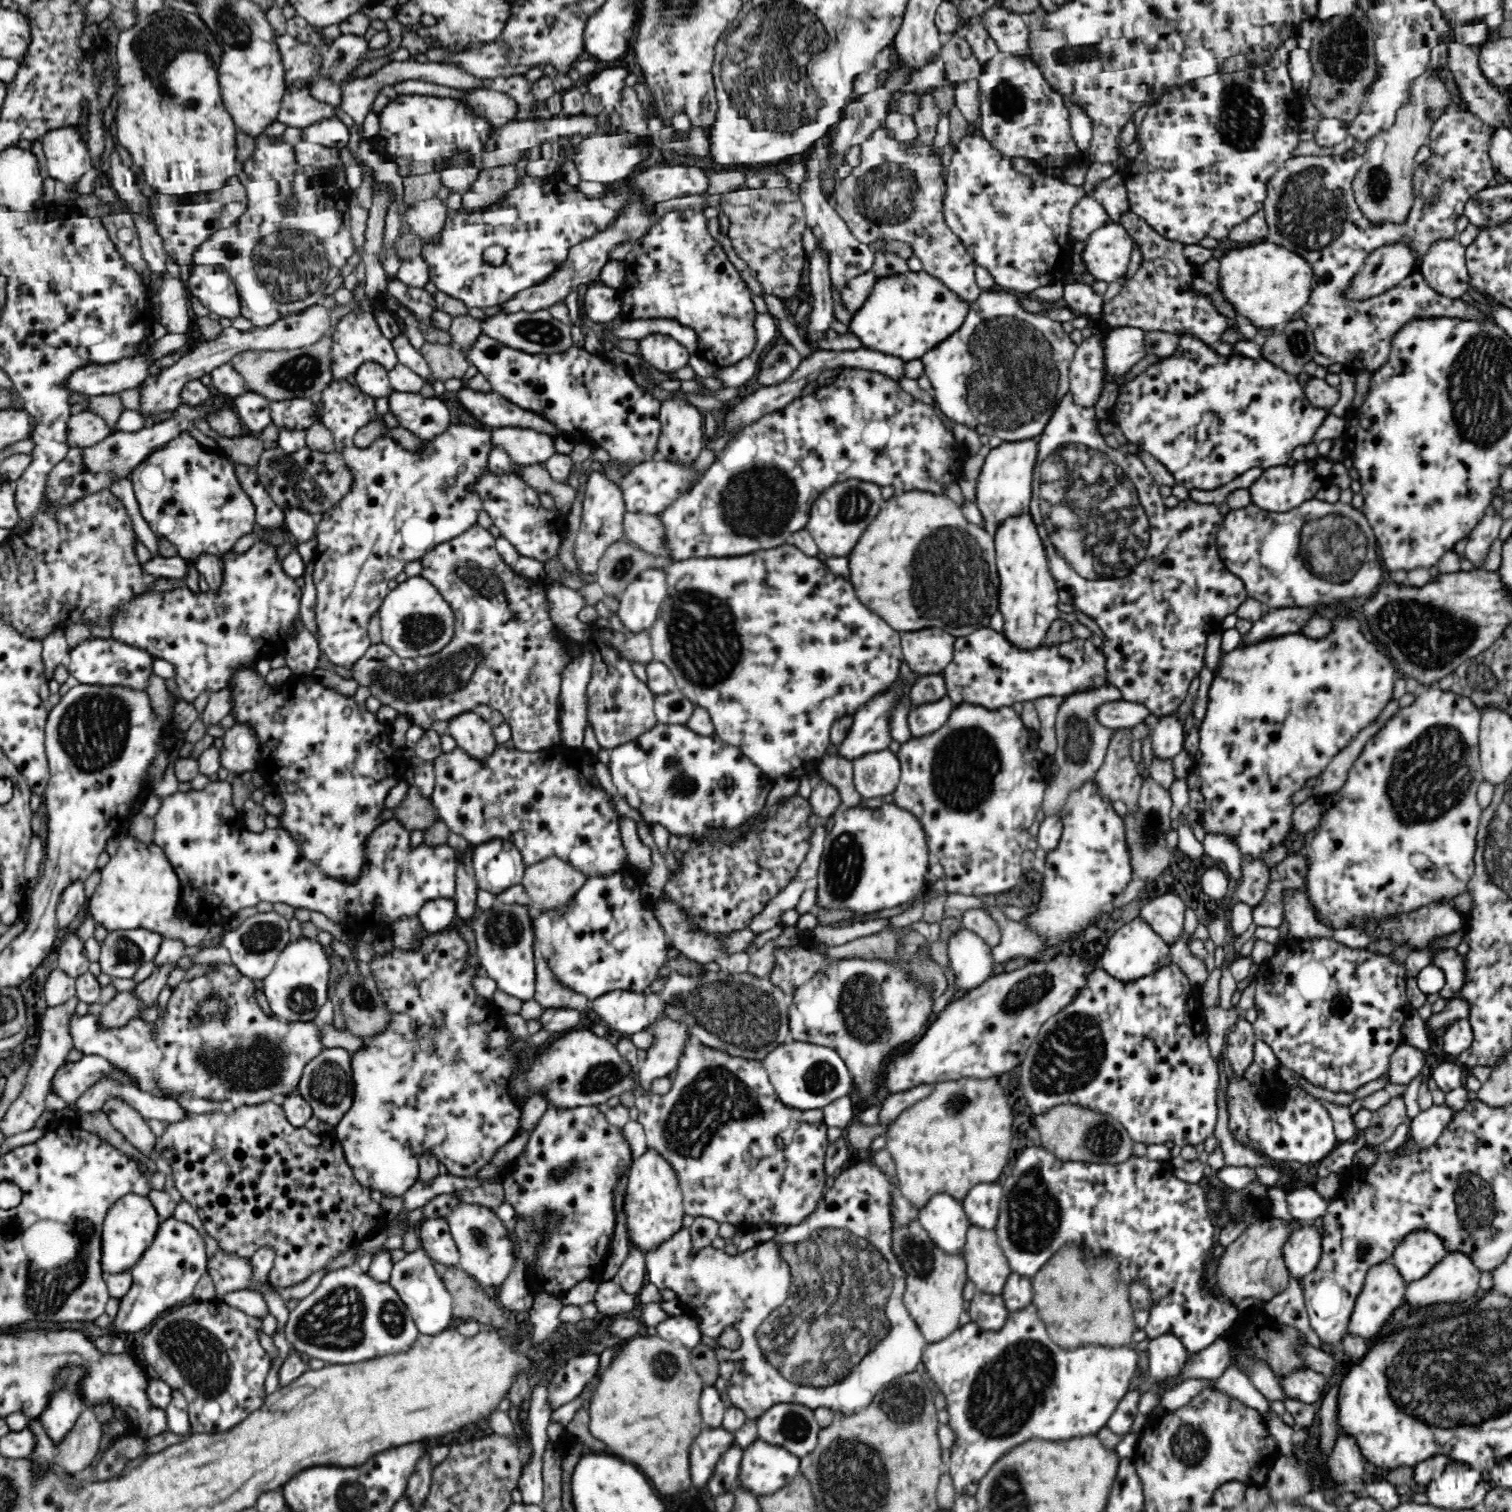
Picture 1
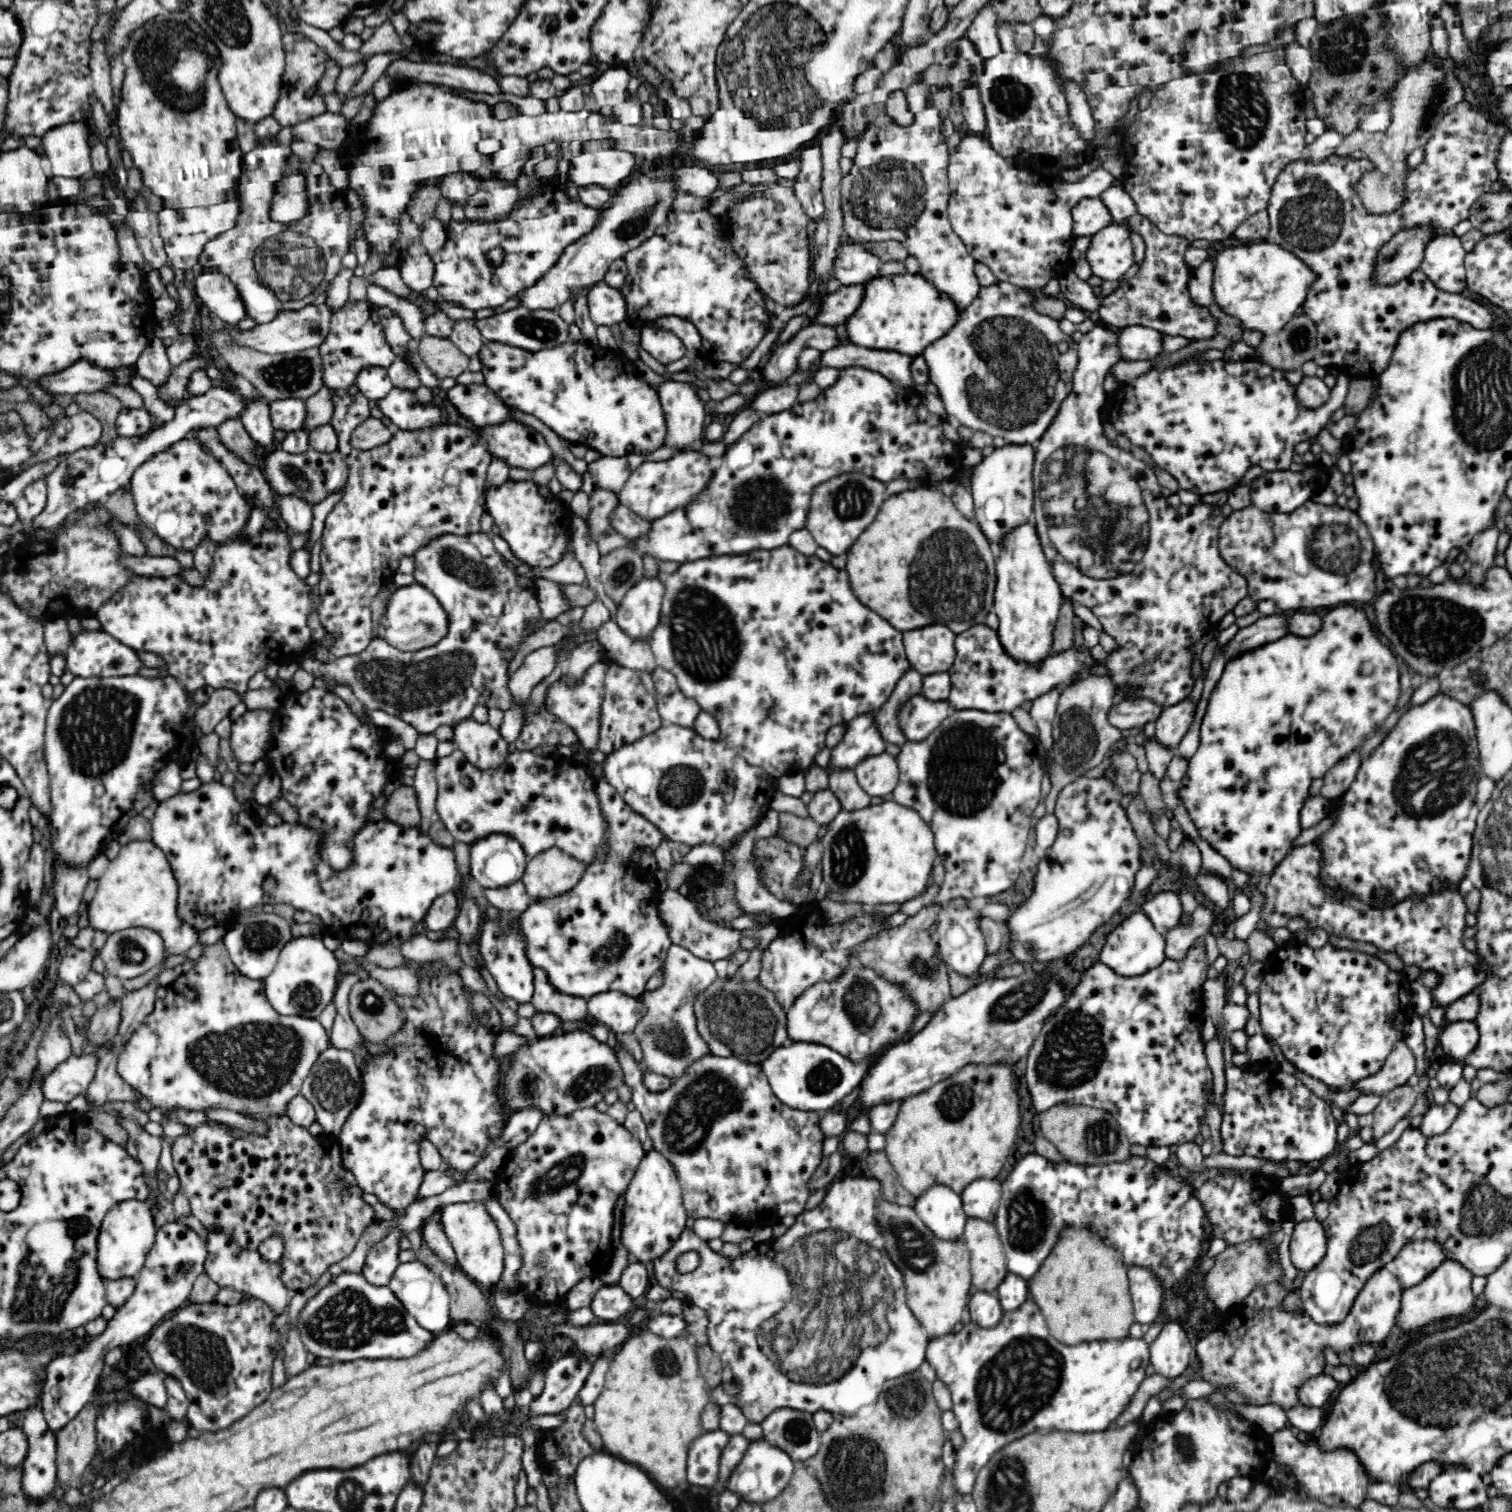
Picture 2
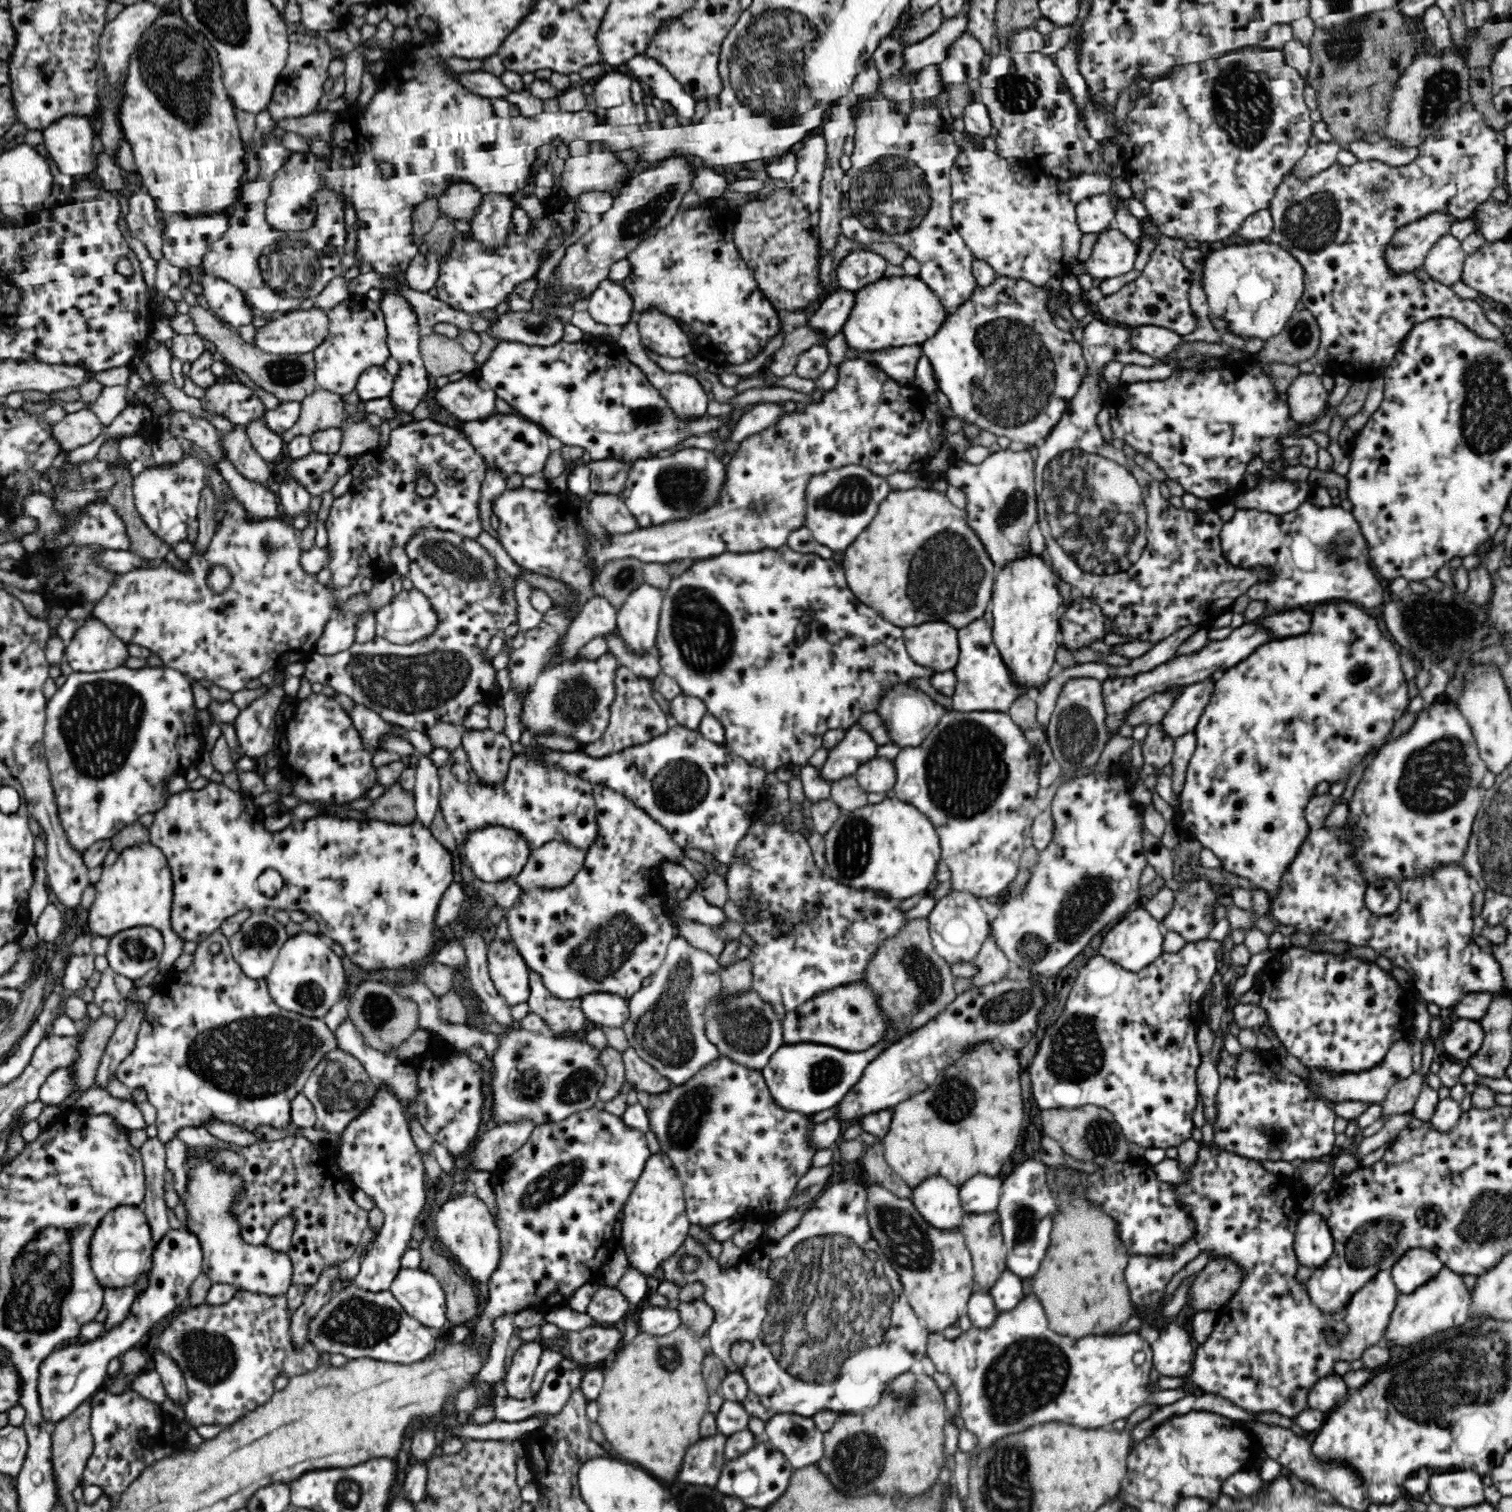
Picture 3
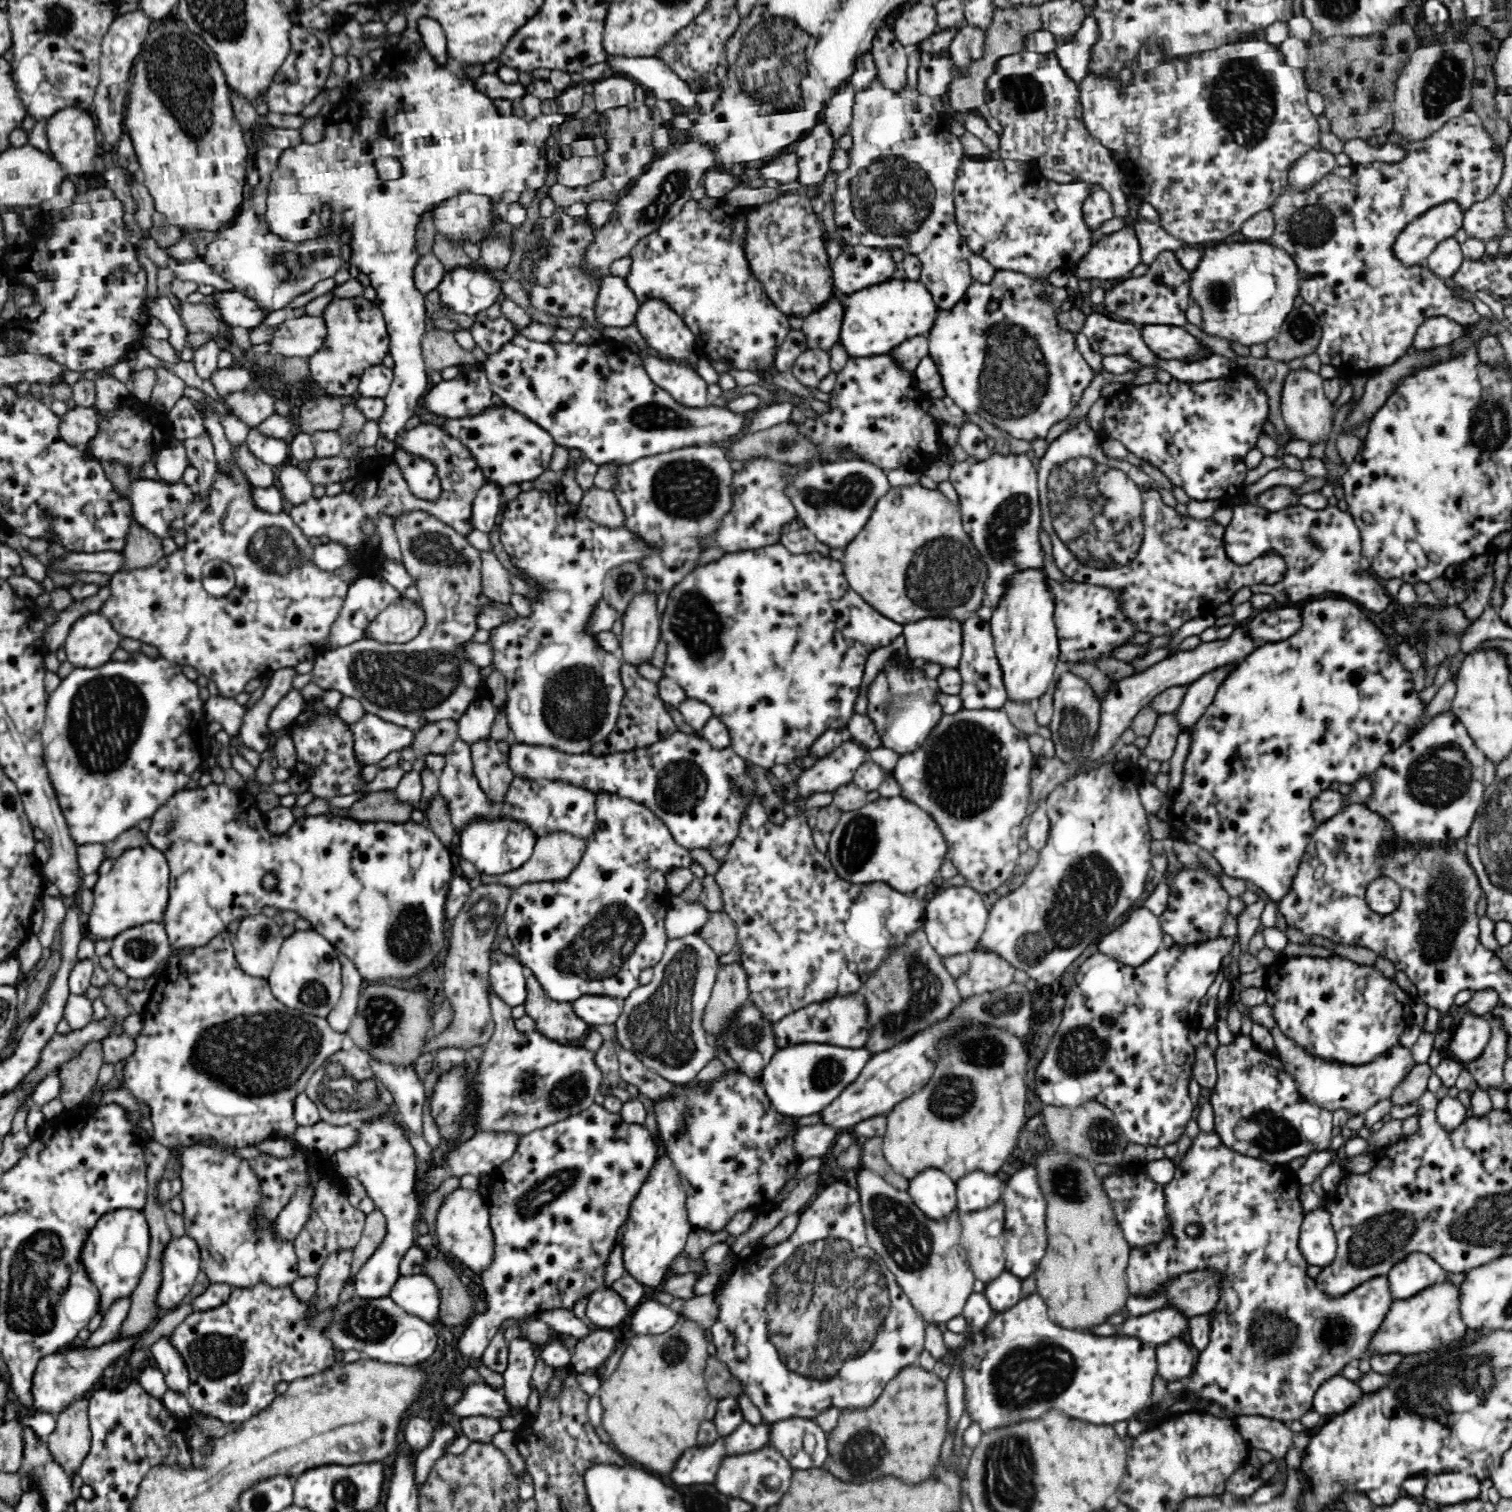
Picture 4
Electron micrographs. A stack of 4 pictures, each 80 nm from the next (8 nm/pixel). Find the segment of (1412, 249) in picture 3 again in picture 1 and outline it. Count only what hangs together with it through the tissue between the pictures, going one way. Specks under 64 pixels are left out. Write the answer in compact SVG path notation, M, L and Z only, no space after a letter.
M1382 246L1365 259L1342 296L1349 302L1368 301L1401 284L1417 271L1417 265L1417 259L1408 246Z

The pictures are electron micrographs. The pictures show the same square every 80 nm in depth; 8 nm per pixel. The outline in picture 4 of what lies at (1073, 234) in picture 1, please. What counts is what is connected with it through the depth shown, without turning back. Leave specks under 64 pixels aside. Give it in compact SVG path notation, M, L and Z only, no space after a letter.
M1096 185L1082 204L1082 215L1091 233L1099 229L1106 221L1115 218L1111 194L1100 185Z

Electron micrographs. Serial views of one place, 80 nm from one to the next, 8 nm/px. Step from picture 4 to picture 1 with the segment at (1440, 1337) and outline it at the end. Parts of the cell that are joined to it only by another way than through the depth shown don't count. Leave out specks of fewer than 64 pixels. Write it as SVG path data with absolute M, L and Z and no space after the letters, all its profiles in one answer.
M1460 1251L1447 1253L1426 1276L1406 1284L1405 1302L1410 1306L1431 1306L1438 1302L1464 1302L1478 1290L1480 1274L1481 1270L1476 1268L1472 1257Z

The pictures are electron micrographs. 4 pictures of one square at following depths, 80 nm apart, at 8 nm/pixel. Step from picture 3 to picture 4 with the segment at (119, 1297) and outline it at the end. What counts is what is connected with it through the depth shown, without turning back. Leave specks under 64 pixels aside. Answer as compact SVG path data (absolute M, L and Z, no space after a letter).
M122 1296L116 1298L108 1311L103 1315L104 1320L88 1338L83 1342L83 1346L100 1346L104 1342L110 1342L114 1336L119 1334L119 1328L126 1322L128 1314L130 1314L131 1296Z

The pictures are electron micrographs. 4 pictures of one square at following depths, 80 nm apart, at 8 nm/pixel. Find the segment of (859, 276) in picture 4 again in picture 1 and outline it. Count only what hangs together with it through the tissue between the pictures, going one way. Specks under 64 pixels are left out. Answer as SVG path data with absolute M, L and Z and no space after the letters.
M812 150L804 156L803 162L806 165L807 179L801 184L799 199L803 202L807 227L812 229L812 233L816 237L817 248L824 250L828 256L828 273L830 273L831 285L842 292L851 279L872 270L874 254L870 246L859 242L849 232L847 225L839 218L833 205L824 199L824 195L818 187L820 160L821 154L816 150Z

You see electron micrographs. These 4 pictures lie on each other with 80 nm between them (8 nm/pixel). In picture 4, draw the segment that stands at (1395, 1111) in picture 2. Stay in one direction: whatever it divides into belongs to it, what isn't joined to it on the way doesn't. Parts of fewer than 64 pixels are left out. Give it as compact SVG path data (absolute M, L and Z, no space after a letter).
M1428 1063L1416 1064L1410 1074L1398 1083L1390 1096L1390 1106L1406 1106L1414 1104L1427 1090L1427 1082L1432 1074L1432 1067Z

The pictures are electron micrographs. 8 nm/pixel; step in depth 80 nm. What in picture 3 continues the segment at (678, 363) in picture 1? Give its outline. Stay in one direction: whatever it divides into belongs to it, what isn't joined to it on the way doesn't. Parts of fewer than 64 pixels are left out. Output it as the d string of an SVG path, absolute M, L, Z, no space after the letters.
M656 309L643 312L637 322L643 346L663 357L684 358L694 352L686 333L678 323L667 314L658 313Z

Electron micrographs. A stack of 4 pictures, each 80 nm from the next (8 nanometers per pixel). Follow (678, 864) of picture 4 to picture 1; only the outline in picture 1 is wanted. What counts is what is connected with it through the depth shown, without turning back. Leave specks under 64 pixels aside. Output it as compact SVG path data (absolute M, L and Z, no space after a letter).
M620 871L607 877L592 877L587 878L583 887L574 895L574 898L561 910L561 911L546 911L540 913L538 916L533 917L533 931L535 934L534 939L534 954L535 958L537 955L544 958L549 964L552 973L558 978L560 983L566 985L568 988L587 996L588 1000L593 1001L606 993L612 992L613 990L619 991L630 991L630 992L645 992L648 991L649 986L657 978L657 973L660 970L662 964L664 964L664 958L666 958L666 952L669 950L668 937L665 934L665 930L656 919L653 913L652 899L644 899L640 896L638 887L635 890L624 890L622 887L622 876Z

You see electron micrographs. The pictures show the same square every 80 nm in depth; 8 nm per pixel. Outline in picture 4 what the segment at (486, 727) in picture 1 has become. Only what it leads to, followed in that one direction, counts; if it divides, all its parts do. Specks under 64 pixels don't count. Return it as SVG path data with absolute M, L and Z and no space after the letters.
M478 740L470 744L473 774L490 800L504 800L504 794L513 780L510 767L511 740Z

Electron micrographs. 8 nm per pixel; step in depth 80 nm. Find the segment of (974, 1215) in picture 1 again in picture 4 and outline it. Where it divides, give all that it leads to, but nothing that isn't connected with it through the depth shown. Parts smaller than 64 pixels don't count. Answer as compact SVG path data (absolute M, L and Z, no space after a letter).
M975 1170L960 1178L956 1187L958 1211L964 1214L986 1210L998 1204L1004 1184L990 1173Z

